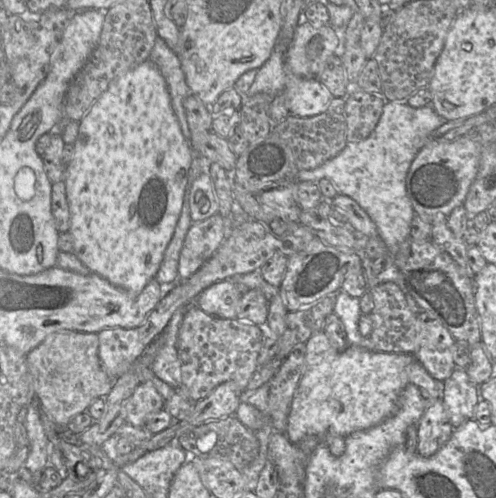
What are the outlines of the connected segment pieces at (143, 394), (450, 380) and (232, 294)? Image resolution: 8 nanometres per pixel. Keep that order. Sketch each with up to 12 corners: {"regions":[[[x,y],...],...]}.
{"regions":[[[150,382],[125,401],[125,422],[144,428],[165,400]],[[455,368],[443,380],[443,404],[454,429],[474,419],[479,386]],[[231,280],[203,291],[196,305],[209,315],[236,319],[241,287]]]}

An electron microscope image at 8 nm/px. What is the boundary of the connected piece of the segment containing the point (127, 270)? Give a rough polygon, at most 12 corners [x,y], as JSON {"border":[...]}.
{"border":[[150,60],[79,122],[73,253],[139,294],[193,150]]}

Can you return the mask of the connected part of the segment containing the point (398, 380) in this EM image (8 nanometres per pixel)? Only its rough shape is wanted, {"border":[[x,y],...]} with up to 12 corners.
{"border":[[323,330],[306,342],[287,438],[323,441],[396,412],[413,354]]}

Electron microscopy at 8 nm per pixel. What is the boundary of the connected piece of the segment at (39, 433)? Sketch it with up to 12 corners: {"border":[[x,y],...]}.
{"border":[[36,403],[24,420],[29,453],[24,467],[31,473],[48,463],[49,441]]}

